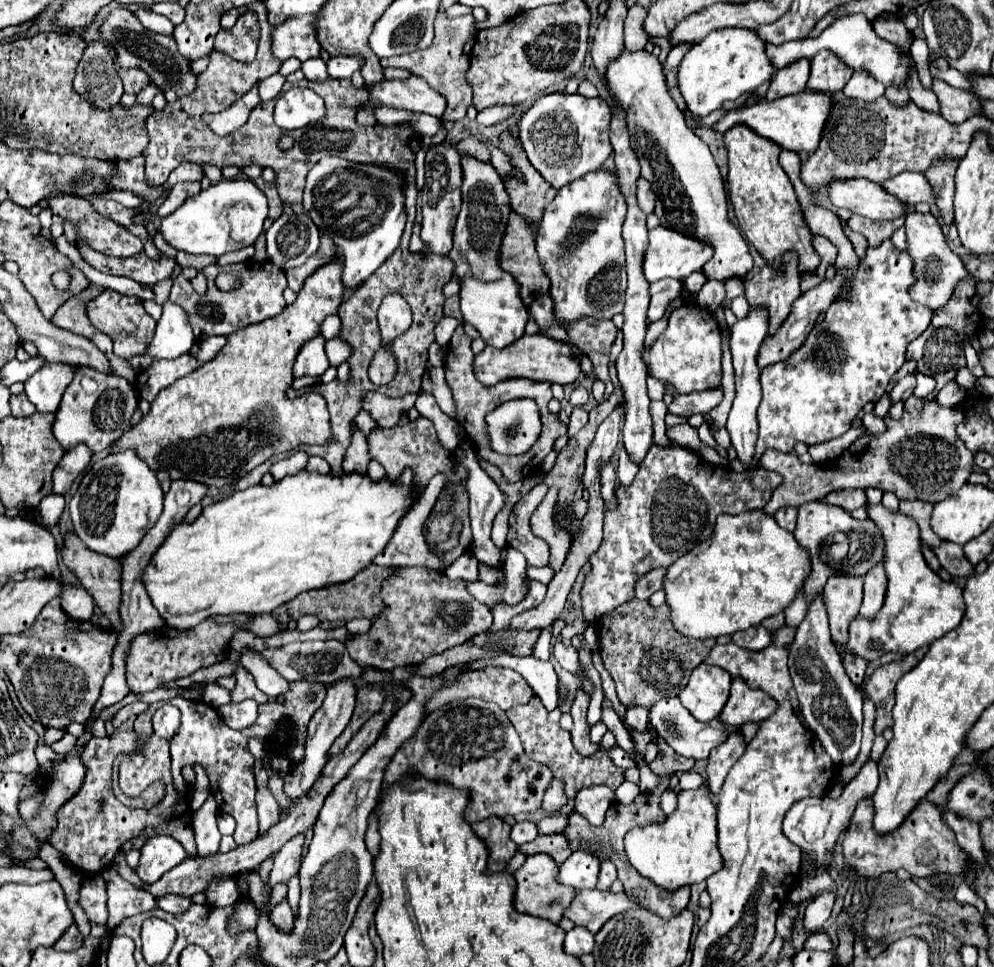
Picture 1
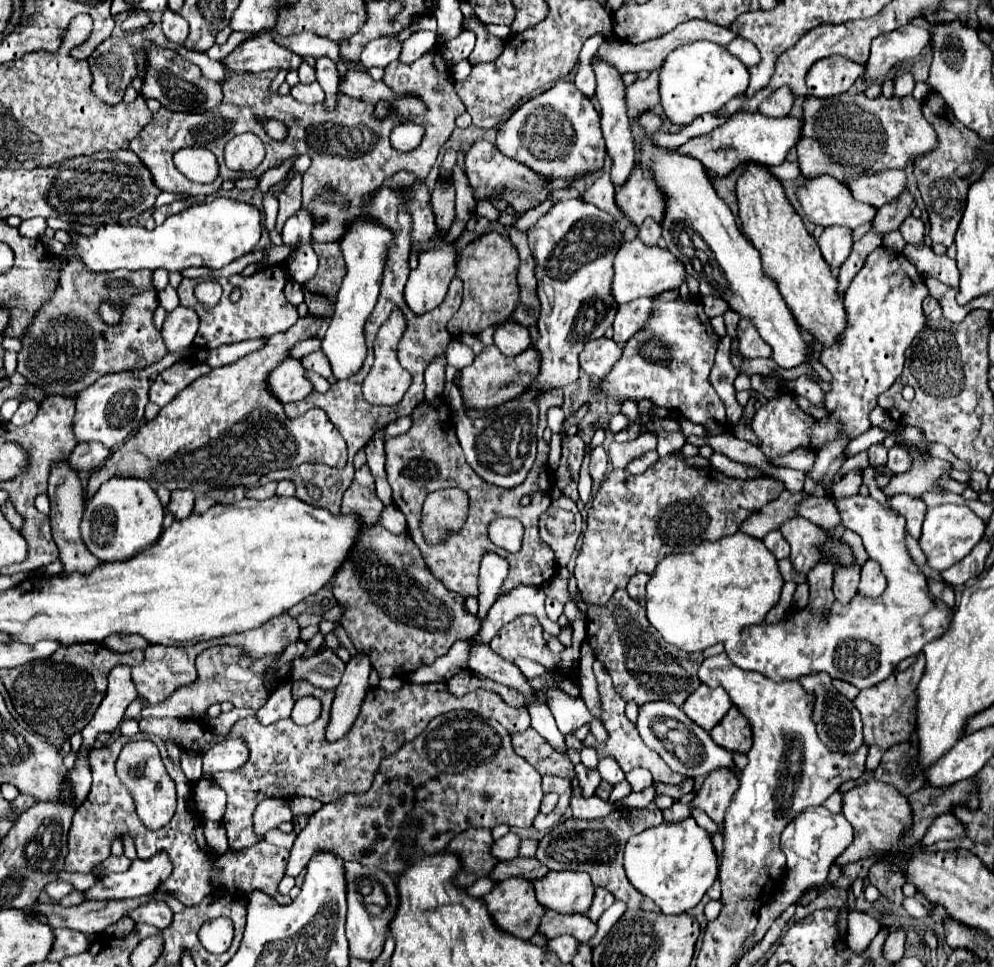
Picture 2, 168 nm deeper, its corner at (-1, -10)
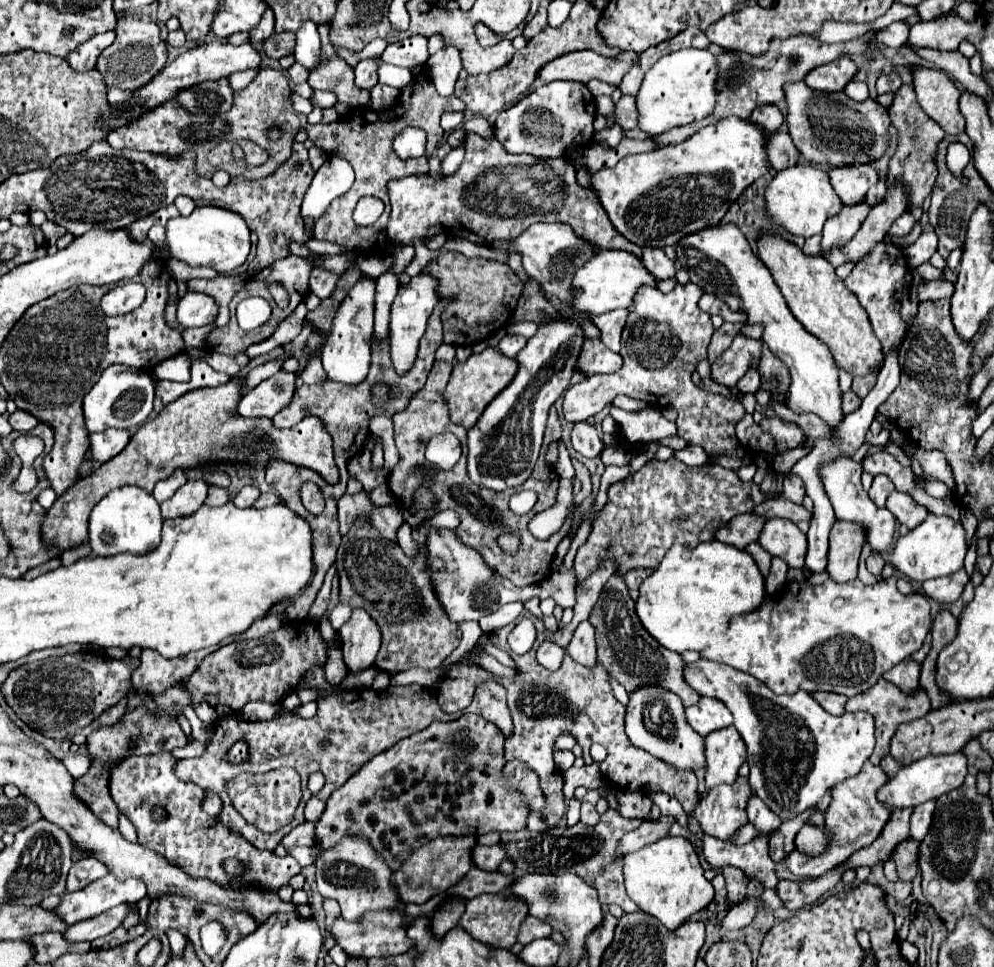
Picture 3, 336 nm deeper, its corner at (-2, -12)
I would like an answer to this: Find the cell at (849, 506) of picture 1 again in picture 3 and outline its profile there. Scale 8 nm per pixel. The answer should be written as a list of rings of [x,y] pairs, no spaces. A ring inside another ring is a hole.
[[[782,495],[764,501],[762,505],[758,505],[758,509],[752,509],[752,511],[754,511],[758,517],[764,517],[764,519],[782,517],[782,519],[788,519],[788,521],[792,521],[792,523],[800,523],[800,521],[806,521],[806,519],[812,517],[802,505],[796,505],[796,503],[788,501],[788,499],[782,497]]]

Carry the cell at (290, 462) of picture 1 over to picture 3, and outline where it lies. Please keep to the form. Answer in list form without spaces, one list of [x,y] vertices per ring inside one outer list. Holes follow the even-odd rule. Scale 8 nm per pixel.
[[[244,487],[244,489],[232,499],[232,503],[234,503],[236,507],[244,509],[244,507],[252,507],[252,503],[254,503],[258,497],[260,497],[260,491],[258,491],[256,487]]]

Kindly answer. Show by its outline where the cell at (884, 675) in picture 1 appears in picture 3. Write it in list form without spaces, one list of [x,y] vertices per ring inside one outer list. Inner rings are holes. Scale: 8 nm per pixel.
[[[878,679],[876,685],[870,691],[864,691],[864,693],[848,699],[844,709],[846,711],[866,711],[866,713],[874,715],[874,719],[876,719],[876,747],[874,747],[874,753],[870,755],[870,763],[878,765],[880,759],[884,755],[888,755],[890,739],[896,733],[898,725],[904,723],[904,721],[912,721],[912,719],[924,717],[930,711],[930,699],[928,699],[928,695],[922,689],[918,689],[918,693],[914,693],[914,695],[908,695],[908,693],[900,691],[896,685],[892,685],[892,683],[884,681],[884,679]]]

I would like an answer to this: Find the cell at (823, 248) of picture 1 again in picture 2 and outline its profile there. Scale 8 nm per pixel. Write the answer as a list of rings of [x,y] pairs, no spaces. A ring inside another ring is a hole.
[[[827,227],[823,235],[819,237],[819,247],[823,253],[823,259],[829,263],[831,269],[839,269],[841,263],[851,253],[851,229],[849,227]]]

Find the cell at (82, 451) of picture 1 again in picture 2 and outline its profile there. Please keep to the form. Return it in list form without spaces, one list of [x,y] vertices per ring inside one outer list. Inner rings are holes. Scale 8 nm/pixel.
[[[79,443],[75,451],[69,455],[69,467],[75,471],[95,471],[107,459],[109,449],[101,443]]]

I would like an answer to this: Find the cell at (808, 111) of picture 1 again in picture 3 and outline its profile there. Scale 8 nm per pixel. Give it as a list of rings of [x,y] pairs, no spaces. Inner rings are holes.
[[[728,117],[716,125],[702,127],[694,137],[684,143],[666,145],[648,153],[626,155],[614,167],[604,167],[592,175],[592,189],[598,193],[598,201],[606,209],[610,223],[628,241],[646,247],[674,247],[686,233],[720,225],[730,205],[768,169],[768,155],[764,149],[768,135],[754,123],[738,117]]]

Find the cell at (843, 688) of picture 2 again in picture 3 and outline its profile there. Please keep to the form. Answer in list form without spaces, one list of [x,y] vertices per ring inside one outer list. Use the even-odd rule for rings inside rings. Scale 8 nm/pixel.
[[[818,691],[818,693],[812,693],[812,697],[822,705],[822,709],[826,709],[830,715],[842,715],[844,713],[844,705],[846,705],[846,697],[842,695],[832,695],[832,693],[824,693],[824,691]]]

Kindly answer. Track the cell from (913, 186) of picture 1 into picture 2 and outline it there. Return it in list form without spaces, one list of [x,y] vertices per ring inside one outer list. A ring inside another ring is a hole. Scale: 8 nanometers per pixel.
[[[881,171],[863,175],[849,181],[849,189],[857,201],[869,203],[879,209],[885,203],[893,203],[893,199],[897,199],[897,195],[907,189],[907,175],[903,171]]]

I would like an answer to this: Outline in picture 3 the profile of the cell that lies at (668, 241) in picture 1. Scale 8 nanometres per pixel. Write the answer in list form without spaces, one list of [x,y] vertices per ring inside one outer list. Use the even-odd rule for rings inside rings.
[[[598,251],[572,277],[572,287],[576,289],[572,307],[590,317],[618,307],[628,307],[632,305],[632,299],[640,285],[656,285],[656,279],[648,273],[640,259],[626,251]]]

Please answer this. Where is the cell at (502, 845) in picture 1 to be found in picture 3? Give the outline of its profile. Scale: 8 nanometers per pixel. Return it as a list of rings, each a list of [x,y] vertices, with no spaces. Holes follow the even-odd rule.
[[[438,837],[422,845],[422,849],[416,849],[410,855],[410,861],[406,861],[406,865],[398,869],[398,873],[392,873],[390,883],[398,891],[398,901],[422,905],[430,897],[440,895],[446,889],[450,889],[452,885],[456,885],[466,875],[466,871],[474,867],[472,857],[470,857],[474,843],[476,843],[474,837]]]

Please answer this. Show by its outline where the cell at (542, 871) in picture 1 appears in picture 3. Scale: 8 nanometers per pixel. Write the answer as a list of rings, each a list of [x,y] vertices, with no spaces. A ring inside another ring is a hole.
[[[480,895],[470,901],[466,901],[466,911],[458,921],[458,927],[462,927],[470,937],[476,941],[482,941],[490,947],[510,949],[510,945],[516,943],[518,927],[522,923],[522,917],[528,915],[528,907],[524,901],[516,901],[514,897],[502,897],[502,895]]]

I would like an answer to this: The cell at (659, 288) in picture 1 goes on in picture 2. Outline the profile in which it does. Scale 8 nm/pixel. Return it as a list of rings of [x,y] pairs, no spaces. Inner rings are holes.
[[[635,299],[633,303],[625,303],[619,307],[613,323],[613,339],[623,345],[627,343],[637,331],[641,331],[649,319],[649,311],[653,309],[653,299]]]

